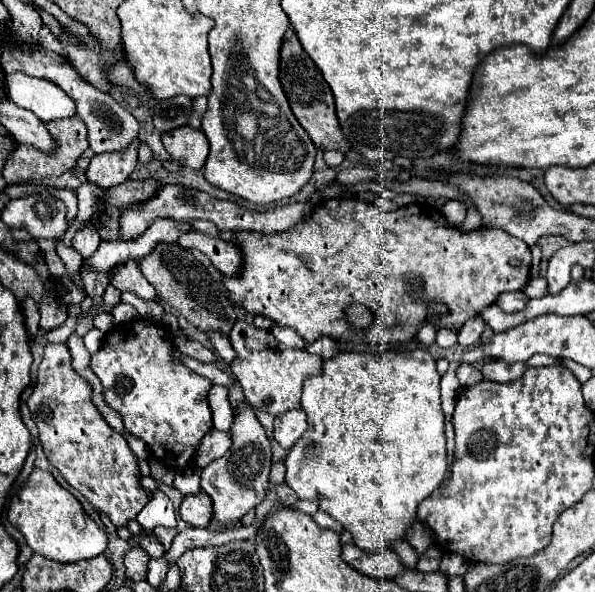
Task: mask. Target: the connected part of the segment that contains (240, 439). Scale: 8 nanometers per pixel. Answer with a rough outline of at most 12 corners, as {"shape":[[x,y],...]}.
{"shape":[[234,407],[232,451],[202,469],[214,517],[234,525],[266,495],[272,449]]}

